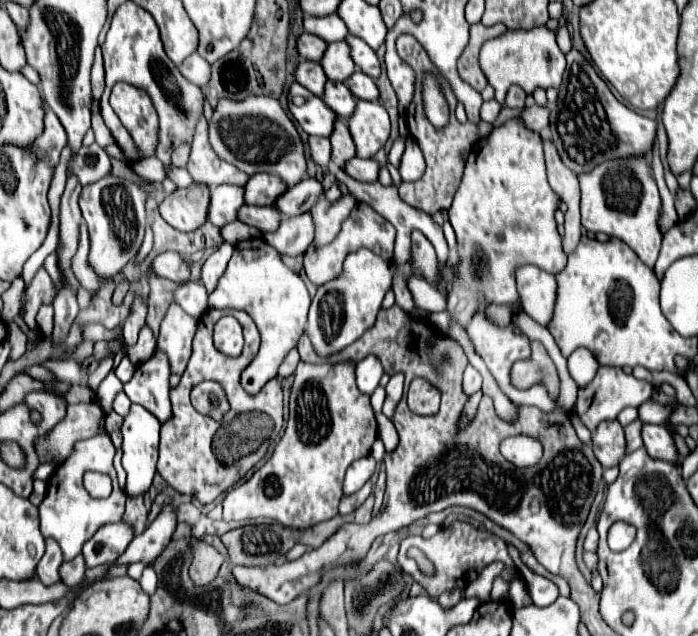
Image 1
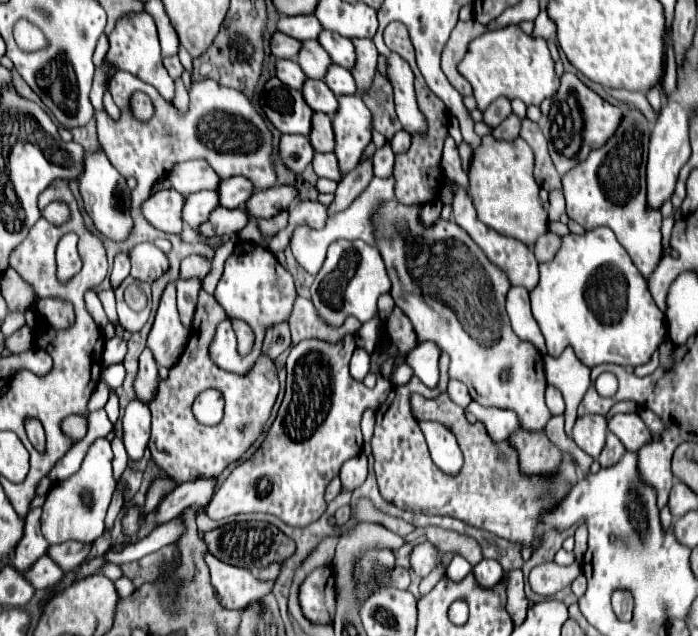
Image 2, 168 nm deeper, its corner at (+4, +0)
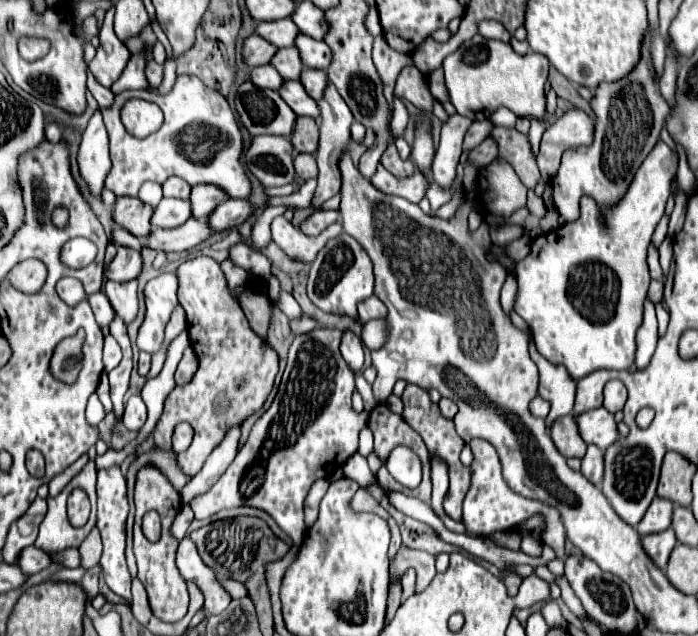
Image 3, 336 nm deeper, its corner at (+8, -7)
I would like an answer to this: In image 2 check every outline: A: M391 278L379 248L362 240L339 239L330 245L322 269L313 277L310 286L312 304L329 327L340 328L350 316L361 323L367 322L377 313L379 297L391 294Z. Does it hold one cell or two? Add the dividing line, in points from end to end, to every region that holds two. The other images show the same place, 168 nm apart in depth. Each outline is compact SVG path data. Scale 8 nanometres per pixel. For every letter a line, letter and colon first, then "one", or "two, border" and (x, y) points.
A: one

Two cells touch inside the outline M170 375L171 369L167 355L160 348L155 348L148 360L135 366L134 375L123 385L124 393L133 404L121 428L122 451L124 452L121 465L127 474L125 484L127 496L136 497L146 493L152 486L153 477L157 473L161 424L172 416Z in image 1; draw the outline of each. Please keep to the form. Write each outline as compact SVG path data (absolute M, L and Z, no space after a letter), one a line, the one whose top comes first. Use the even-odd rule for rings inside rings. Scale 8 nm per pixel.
M155 348L148 360L135 366L134 375L123 385L124 393L132 404L145 407L161 424L172 416L170 375L167 355L160 348Z
M133 404L124 418L121 435L123 435L121 465L126 470L127 482L125 492L127 496L143 495L152 486L153 477L157 473L159 458L159 435L161 423L156 416L147 411L142 405Z

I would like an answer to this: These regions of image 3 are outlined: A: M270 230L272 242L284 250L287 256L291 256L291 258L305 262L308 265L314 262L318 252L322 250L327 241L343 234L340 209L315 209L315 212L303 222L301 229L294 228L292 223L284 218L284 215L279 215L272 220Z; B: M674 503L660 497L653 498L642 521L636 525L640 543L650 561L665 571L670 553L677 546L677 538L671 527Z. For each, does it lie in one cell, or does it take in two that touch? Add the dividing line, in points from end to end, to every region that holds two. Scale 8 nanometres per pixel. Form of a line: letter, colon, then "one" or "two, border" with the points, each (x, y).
A: two, border (340, 221), (338, 220), (328, 225), (316, 235), (308, 235), (300, 230)
B: two, border (670, 527), (655, 532), (641, 535)

